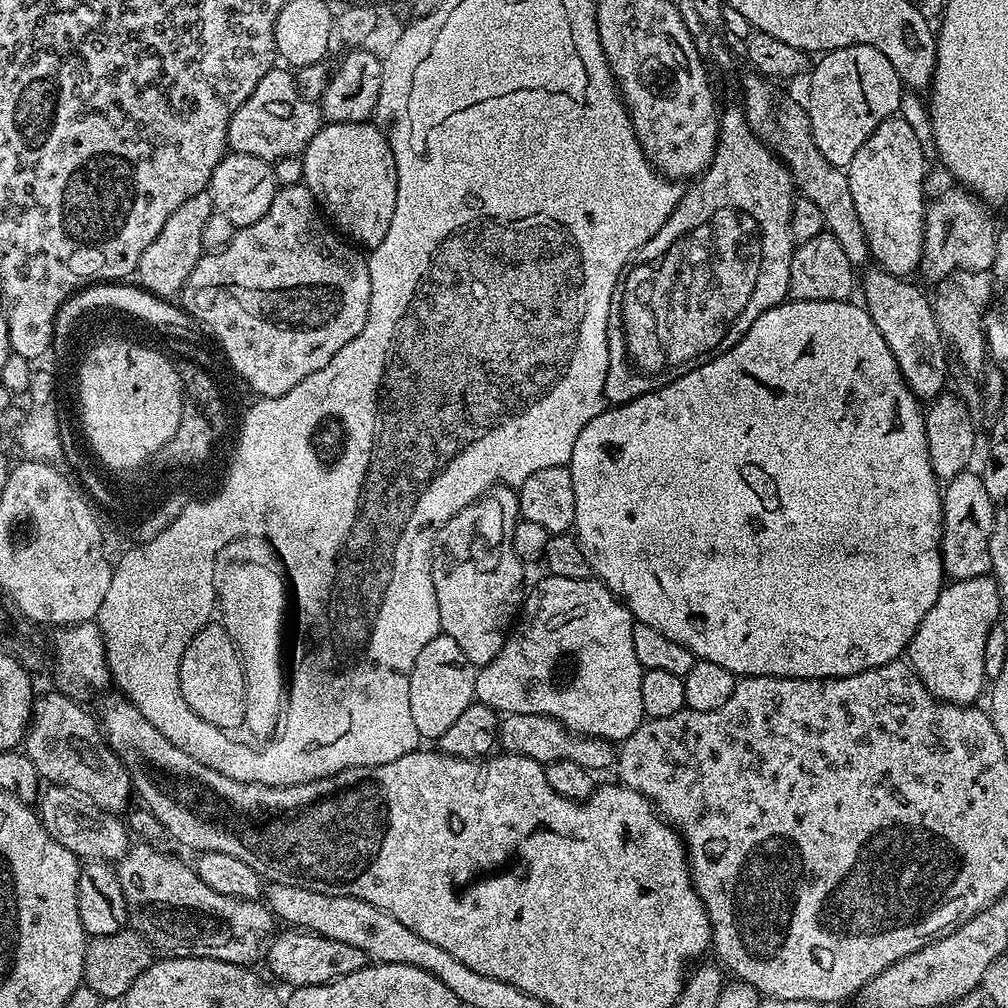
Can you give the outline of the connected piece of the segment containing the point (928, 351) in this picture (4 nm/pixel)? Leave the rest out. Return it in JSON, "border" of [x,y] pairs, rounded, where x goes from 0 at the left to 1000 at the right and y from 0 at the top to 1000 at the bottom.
{"border":[[[865,264],[861,268],[857,274],[856,305],[860,306],[867,323],[871,323],[871,331],[879,335],[879,343],[883,343],[887,359],[891,359],[891,367],[903,388],[910,397],[924,399],[938,388],[942,354],[926,310],[926,299],[917,295],[915,287],[901,282],[905,280],[883,272],[878,266]]]}

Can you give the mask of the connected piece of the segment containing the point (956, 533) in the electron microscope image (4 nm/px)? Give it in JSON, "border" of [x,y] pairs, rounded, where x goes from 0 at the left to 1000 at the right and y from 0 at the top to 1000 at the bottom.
{"border":[[[961,466],[950,470],[945,476],[939,477],[935,484],[935,495],[937,498],[937,523],[933,530],[933,555],[937,558],[938,572],[941,576],[945,576],[981,570],[984,566],[984,559],[980,543],[982,542],[982,530],[988,523],[989,501],[978,488],[972,470]]]}

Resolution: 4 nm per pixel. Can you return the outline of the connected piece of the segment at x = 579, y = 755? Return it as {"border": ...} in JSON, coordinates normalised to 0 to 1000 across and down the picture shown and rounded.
{"border":[[[513,706],[503,707],[497,713],[494,738],[501,747],[530,752],[530,756],[539,759],[555,754],[573,756],[573,760],[588,768],[594,768],[598,762],[606,763],[610,759],[613,745],[608,735],[598,734],[592,730],[574,730],[572,726],[567,726],[558,716],[542,708],[514,708]]]}

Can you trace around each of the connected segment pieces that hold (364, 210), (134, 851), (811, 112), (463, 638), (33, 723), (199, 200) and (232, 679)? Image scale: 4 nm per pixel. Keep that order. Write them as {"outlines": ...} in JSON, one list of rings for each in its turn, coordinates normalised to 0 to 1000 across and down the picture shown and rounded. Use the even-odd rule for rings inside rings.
{"outlines":[[[[369,121],[322,122],[315,133],[308,137],[300,154],[300,182],[308,188],[328,225],[358,247],[375,245],[379,236],[383,236],[383,228],[387,228],[395,192],[395,169],[384,134]]],[[[151,835],[132,836],[114,858],[127,896],[127,917],[163,946],[212,950],[243,958],[259,955],[276,921],[265,896],[228,891],[228,887],[208,883],[189,856],[182,857],[157,840]]],[[[848,44],[816,53],[805,64],[800,106],[808,145],[829,167],[840,168],[855,141],[893,109],[895,84],[883,58],[862,44]]],[[[492,482],[486,490],[475,492],[466,502],[446,513],[443,520],[437,524],[433,538],[429,541],[429,572],[431,593],[435,593],[437,626],[439,630],[450,633],[458,649],[462,649],[462,653],[466,653],[466,657],[473,661],[485,659],[494,645],[498,645],[518,602],[518,592],[522,587],[522,563],[508,545],[510,522],[515,515],[515,491],[507,483]]],[[[59,685],[51,686],[33,697],[23,745],[28,747],[30,756],[34,756],[38,768],[49,779],[73,784],[106,806],[122,807],[128,801],[127,793],[133,790],[131,773],[125,760],[121,760],[104,734],[96,711],[92,707],[90,710],[79,699],[82,697],[72,691],[64,690]]],[[[203,188],[192,192],[192,196],[185,196],[185,200],[181,200],[181,204],[177,204],[177,208],[173,208],[173,212],[165,216],[157,236],[153,236],[153,240],[145,244],[141,256],[137,256],[133,274],[139,285],[155,294],[178,295],[179,289],[186,283],[192,264],[196,264],[199,254],[203,253],[200,228],[203,227],[211,209],[210,194]]],[[[212,615],[204,618],[204,626],[182,647],[178,683],[185,686],[188,700],[199,708],[233,708],[243,699],[243,673],[237,647],[227,639],[226,632],[218,627],[218,619]]]]}

